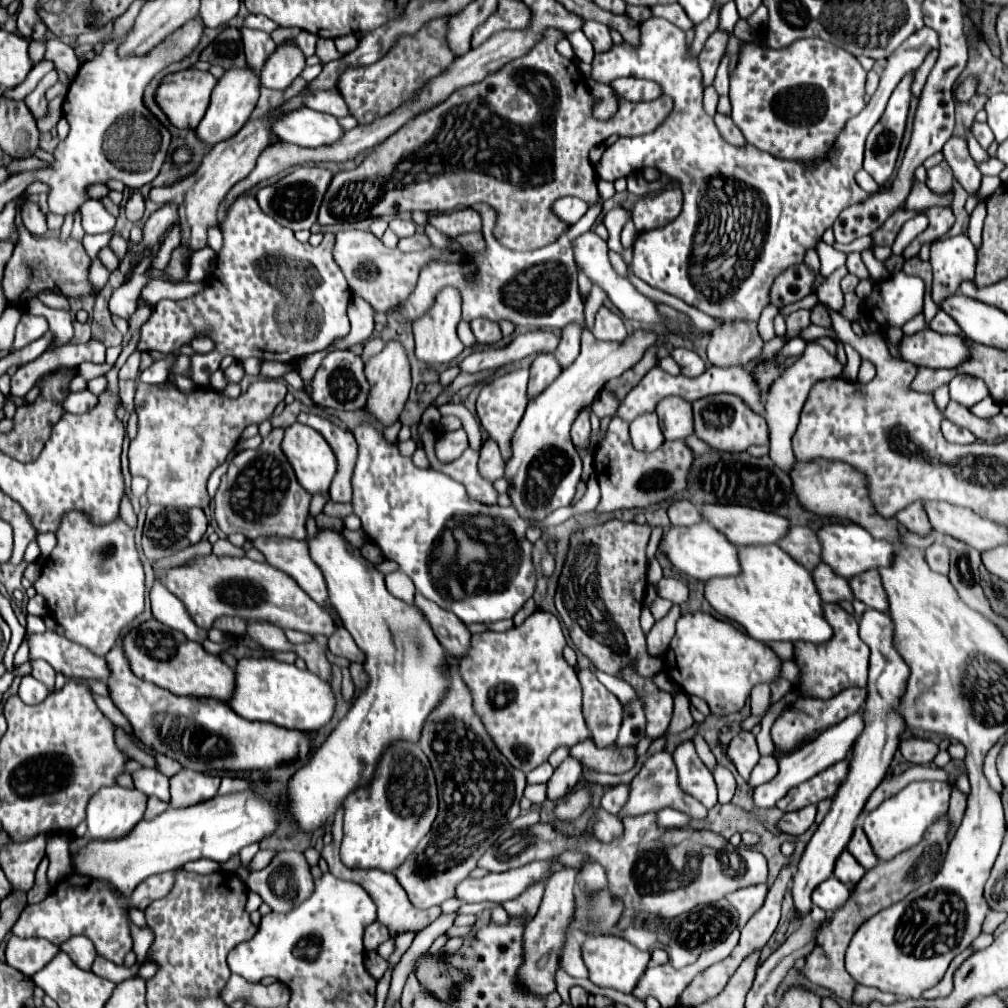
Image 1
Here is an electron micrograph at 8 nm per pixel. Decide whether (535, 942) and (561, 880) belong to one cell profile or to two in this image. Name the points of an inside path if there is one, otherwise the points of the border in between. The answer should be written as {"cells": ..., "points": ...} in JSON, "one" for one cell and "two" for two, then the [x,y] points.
{"cells":"one","points":[[534,941]]}

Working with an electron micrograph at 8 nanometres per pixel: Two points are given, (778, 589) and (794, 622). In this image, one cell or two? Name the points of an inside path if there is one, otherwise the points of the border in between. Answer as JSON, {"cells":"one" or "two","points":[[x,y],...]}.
{"cells":"one","points":[[780,606]]}

